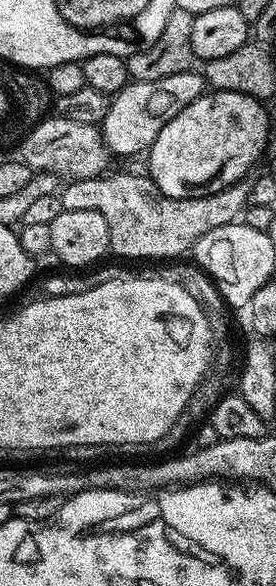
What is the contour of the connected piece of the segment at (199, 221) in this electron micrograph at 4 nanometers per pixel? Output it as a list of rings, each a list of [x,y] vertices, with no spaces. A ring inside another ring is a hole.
[[[112,171],[104,172],[102,175],[96,177],[80,177],[78,179],[71,179],[66,182],[59,189],[57,196],[59,199],[59,207],[62,211],[97,211],[97,215],[102,215],[105,219],[105,223],[109,223],[109,243],[111,244],[110,252],[116,253],[119,257],[163,257],[159,259],[179,259],[184,255],[182,253],[190,254],[197,239],[201,239],[201,235],[205,235],[209,231],[213,231],[213,227],[225,227],[226,225],[232,224],[236,220],[235,217],[243,208],[248,208],[248,201],[250,199],[250,187],[251,181],[244,179],[233,183],[229,187],[225,187],[221,191],[216,193],[210,193],[204,197],[186,197],[185,199],[177,199],[176,197],[170,197],[165,195],[158,189],[155,182],[151,180],[150,176],[144,175],[143,177],[139,173],[111,173]]]

